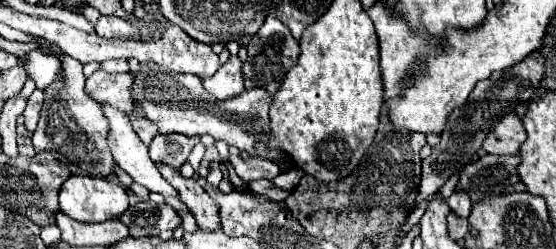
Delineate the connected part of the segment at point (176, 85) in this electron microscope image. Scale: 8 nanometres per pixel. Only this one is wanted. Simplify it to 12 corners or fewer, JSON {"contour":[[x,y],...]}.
{"contour":[[140,63],[132,103],[162,133],[212,135],[252,155],[264,89],[212,103],[200,77]]}

